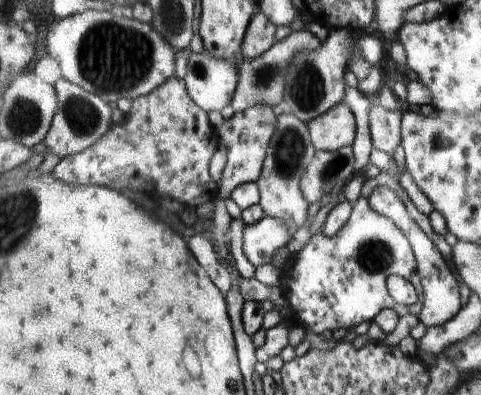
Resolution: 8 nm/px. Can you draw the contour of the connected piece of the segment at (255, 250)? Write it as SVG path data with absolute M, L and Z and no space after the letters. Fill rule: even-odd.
M265 216L255 226L245 226L243 230L243 252L247 260L257 268L263 264L271 264L275 252L287 248L291 242L291 228L271 216Z

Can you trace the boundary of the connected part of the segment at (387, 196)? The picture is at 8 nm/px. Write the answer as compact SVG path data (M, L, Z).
M381 186L381 188L377 188L373 192L373 196L371 196L369 202L371 202L371 206L379 214L383 214L383 216L391 218L395 224L399 224L405 230L405 234L409 236L409 240L413 242L413 248L415 248L415 254L417 254L417 260L419 260L419 272L423 276L423 286L425 286L425 298L423 298L425 310L419 316L421 318L421 324L425 324L427 328L437 328L437 326L443 326L443 324L455 320L463 306L461 306L459 282L457 282L457 278L455 278L455 274L451 270L453 266L449 266L447 258L439 252L437 244L425 234L423 228L419 228L419 224L415 222L415 218L411 218L409 210L405 206L405 198L399 196L395 190L391 190L387 186Z

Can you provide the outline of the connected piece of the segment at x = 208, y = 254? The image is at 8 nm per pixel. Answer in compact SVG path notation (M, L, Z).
M195 234L193 238L189 238L189 248L193 250L193 254L197 256L199 264L207 270L207 274L211 276L211 280L217 284L217 288L227 294L227 270L223 266L223 262L217 262L217 254L211 246L211 240L205 238L205 234Z

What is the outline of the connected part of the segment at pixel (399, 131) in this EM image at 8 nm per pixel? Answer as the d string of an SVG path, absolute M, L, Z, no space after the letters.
M375 102L375 106L371 108L371 132L375 150L393 156L399 144L403 144L403 114L391 112L379 102Z

